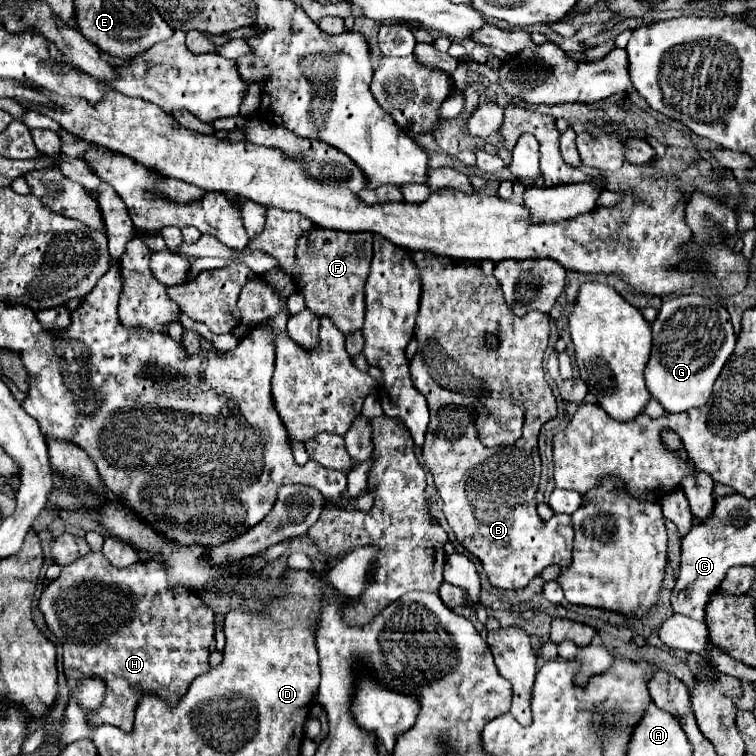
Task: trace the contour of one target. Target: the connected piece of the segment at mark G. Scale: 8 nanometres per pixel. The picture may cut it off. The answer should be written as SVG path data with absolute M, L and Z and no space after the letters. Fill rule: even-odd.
M680 295L664 301L652 323L652 355L646 365L646 387L668 413L702 407L712 395L712 385L734 351L736 335L724 305L700 295Z

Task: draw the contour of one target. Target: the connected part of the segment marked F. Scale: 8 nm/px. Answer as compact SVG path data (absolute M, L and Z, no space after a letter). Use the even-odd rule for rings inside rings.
M312 227L298 237L294 259L300 269L294 275L296 289L300 289L308 309L318 317L330 317L344 335L360 331L364 325L364 283L372 259L372 233Z

